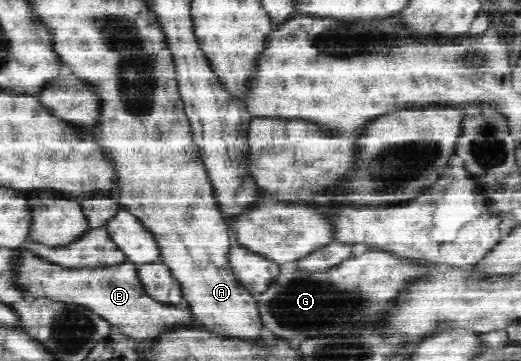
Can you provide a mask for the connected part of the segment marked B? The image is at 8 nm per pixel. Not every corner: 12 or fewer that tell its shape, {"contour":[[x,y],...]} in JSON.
{"contour":[[27,250],[28,297],[81,302],[129,336],[205,328],[147,294],[138,265],[65,270]]}

